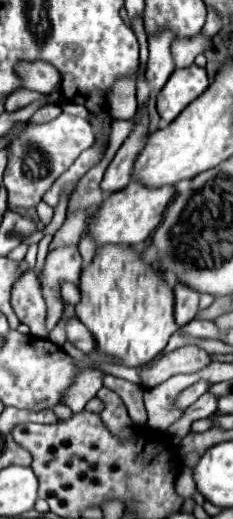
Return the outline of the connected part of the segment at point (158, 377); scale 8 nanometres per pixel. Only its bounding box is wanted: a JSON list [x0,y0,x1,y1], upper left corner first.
[140,345,210,389]

